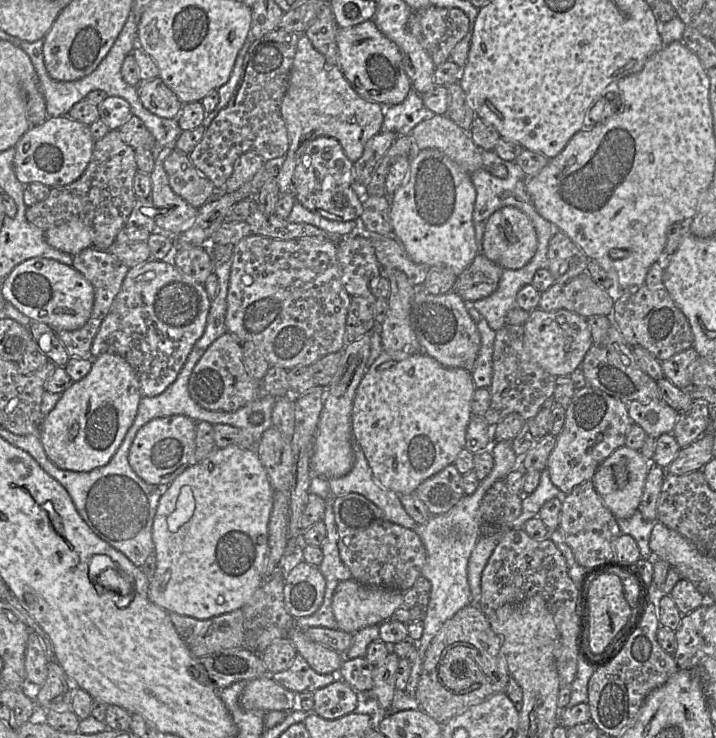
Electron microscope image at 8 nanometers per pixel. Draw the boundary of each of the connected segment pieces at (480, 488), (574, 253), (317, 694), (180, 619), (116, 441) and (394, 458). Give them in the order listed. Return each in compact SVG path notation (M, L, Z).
M495 441L489 450L494 461L493 467L489 474L479 481L476 490L472 494L464 494L447 512L431 514L427 522L418 524L416 529L413 529L419 535L426 550L426 562L422 568L421 576L429 580L431 590L427 614L423 621L423 635L419 642L414 642L418 649L418 657L412 664L411 675L405 690L412 697L416 695L425 654L433 638L447 620L472 603L472 595L468 583L468 563L471 553L481 536L480 525L482 517L480 502L482 497L497 479L504 478L511 470L517 468L522 457L514 452L511 441Z
M556 230L550 239L547 256L547 269L555 283L563 283L585 273L589 263L582 250L559 230Z
M344 681L333 682L313 692L312 712L327 720L335 720L355 711L357 691Z
M241 609L207 620L169 613L169 617L195 658L209 656L224 649L245 645L244 615Z
M109 353L92 359L90 372L67 387L42 421L39 439L47 457L60 469L75 472L106 465L133 424L142 397L136 374L125 359Z
M382 351L374 363L366 369L356 390L352 406L352 437L353 441L363 451L365 458L379 483L397 494L414 492L417 486L425 479L441 471L454 462L457 454L465 448L466 428L471 418L470 401L475 390L470 371L459 367L446 367L426 353L410 354L407 352Z

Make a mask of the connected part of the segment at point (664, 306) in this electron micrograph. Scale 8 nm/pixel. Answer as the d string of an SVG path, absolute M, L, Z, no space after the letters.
M645 284L623 291L613 305L613 322L631 347L640 346L649 351L660 362L693 347L693 332L685 315L676 307L665 287L648 288Z

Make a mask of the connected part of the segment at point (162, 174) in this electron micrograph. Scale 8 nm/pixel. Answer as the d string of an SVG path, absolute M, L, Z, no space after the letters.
M174 146L152 151L154 169L150 174L152 182L151 201L157 209L155 229L165 234L176 236L188 230L194 223L198 209L178 196L171 188L168 176L164 170L164 161L170 155Z

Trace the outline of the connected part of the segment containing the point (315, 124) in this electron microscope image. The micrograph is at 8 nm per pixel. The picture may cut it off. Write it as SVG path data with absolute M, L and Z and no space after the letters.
M300 34L288 89L281 102L281 115L288 131L289 148L280 161L276 177L280 194L294 195L294 170L311 140L320 136L336 139L348 159L354 163L362 156L366 143L380 132L384 112L384 106L360 97L345 79L340 67L329 64L313 47L309 38Z

